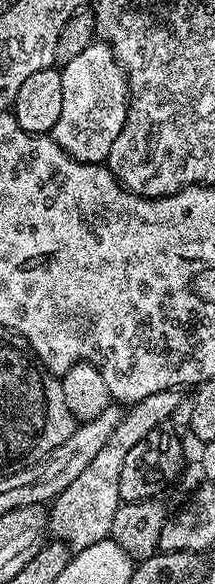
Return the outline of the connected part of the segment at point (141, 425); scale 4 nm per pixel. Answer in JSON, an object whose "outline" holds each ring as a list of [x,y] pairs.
{"outline":[[[183,389],[157,391],[157,395],[149,395],[136,401],[122,414],[105,447],[97,451],[93,463],[77,475],[76,481],[69,483],[61,495],[49,505],[49,533],[54,540],[66,543],[72,550],[78,551],[98,541],[108,540],[113,527],[113,515],[117,515],[120,507],[119,488],[121,487],[121,463],[137,443],[149,431],[166,426],[170,422],[173,411],[177,411],[177,403],[181,403],[185,393]]]}

